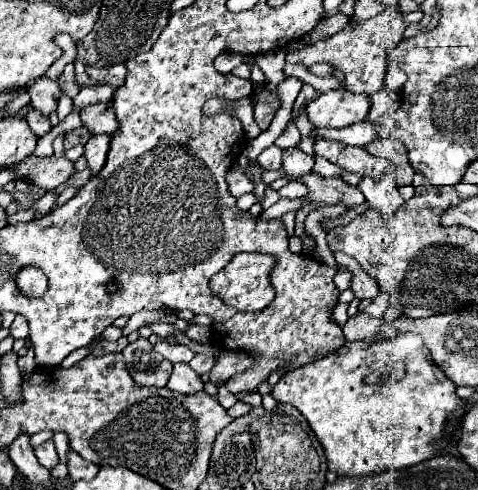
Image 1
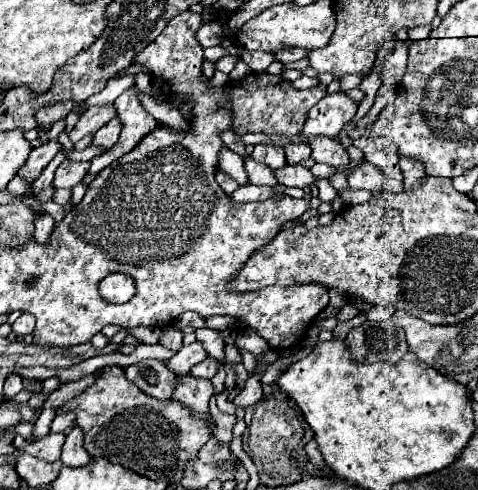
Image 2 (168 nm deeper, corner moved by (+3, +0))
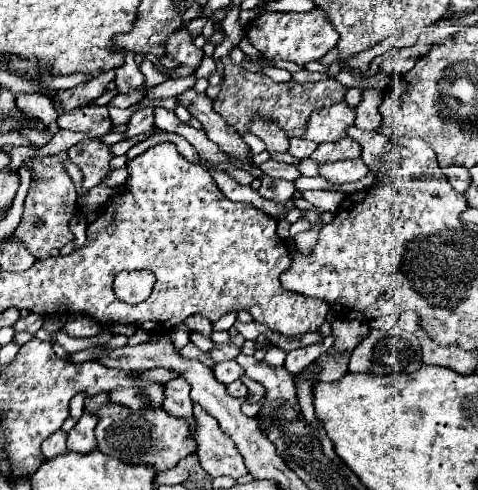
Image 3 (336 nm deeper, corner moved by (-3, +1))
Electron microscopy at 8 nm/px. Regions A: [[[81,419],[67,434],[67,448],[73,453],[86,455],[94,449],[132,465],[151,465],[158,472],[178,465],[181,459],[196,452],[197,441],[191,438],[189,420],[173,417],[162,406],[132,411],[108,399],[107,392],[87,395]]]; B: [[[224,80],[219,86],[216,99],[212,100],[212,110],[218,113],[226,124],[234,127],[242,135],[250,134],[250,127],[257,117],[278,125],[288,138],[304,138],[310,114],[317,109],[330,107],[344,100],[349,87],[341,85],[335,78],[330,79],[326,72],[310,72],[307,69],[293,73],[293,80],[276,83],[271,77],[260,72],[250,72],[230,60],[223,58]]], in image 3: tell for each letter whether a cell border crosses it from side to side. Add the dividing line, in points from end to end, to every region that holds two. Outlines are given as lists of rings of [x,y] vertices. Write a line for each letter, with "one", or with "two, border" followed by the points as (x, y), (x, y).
A: two, border (85, 412), (91, 412), (97, 418), (94, 427), (97, 447)
B: two, border (327, 78), (305, 83), (293, 80)

